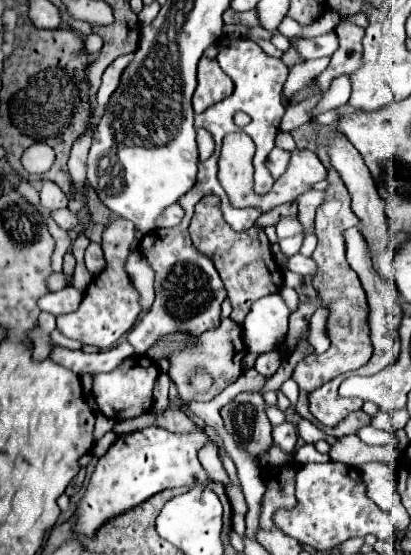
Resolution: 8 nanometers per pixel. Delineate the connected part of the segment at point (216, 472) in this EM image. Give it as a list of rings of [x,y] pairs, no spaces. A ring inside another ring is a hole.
[[[213,440],[199,452],[199,460],[201,460],[201,466],[205,468],[205,472],[209,474],[211,480],[221,482],[223,486],[229,484],[229,476],[225,474],[223,466],[221,466],[221,460],[219,460],[219,454],[217,454],[217,444]]]

